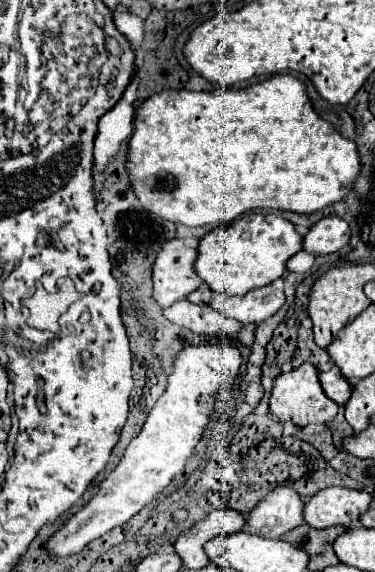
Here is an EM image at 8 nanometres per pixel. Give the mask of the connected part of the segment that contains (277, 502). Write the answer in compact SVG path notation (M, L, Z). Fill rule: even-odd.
M278 486L246 514L246 532L262 538L282 538L290 528L304 524L302 506L304 498L296 490Z

